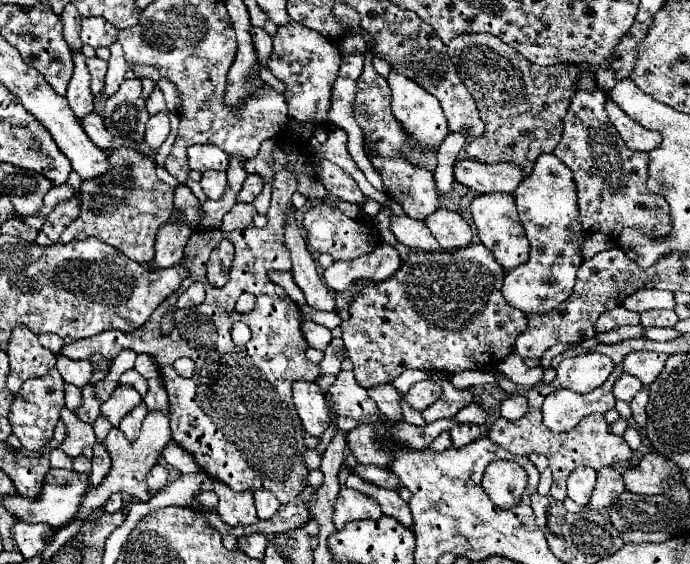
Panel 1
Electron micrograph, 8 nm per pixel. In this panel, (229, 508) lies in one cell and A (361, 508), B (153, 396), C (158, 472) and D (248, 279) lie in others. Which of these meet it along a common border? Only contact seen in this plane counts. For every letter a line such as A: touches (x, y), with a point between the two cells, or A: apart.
A: apart
B: apart
C: apart
D: touches (231, 487)

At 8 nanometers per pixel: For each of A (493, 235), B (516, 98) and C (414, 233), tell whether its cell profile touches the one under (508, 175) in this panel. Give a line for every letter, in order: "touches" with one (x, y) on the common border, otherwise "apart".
A: touches (494, 192)
B: touches (500, 162)
C: apart

